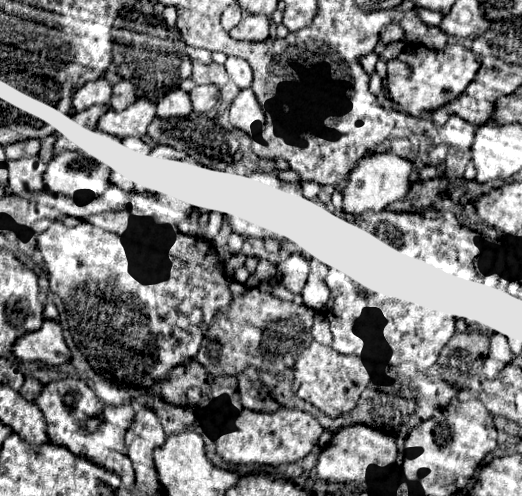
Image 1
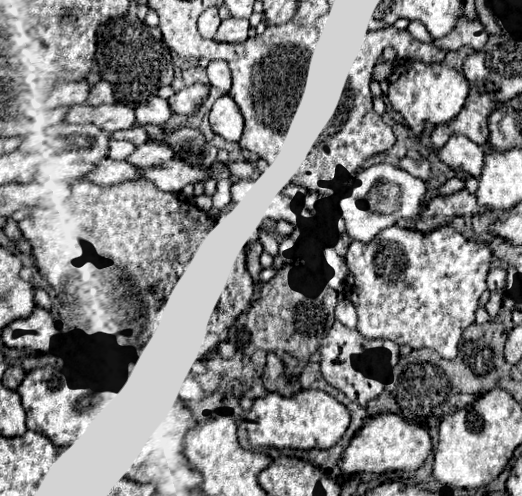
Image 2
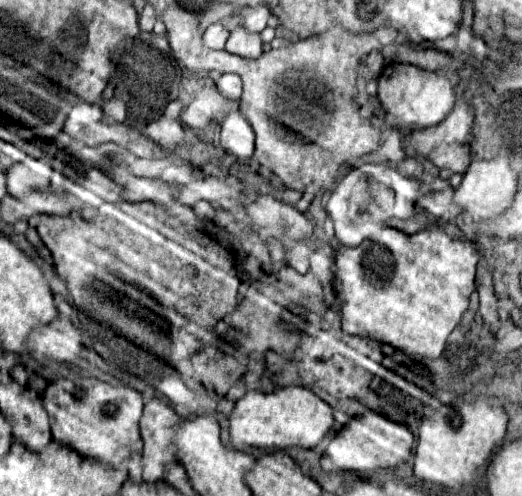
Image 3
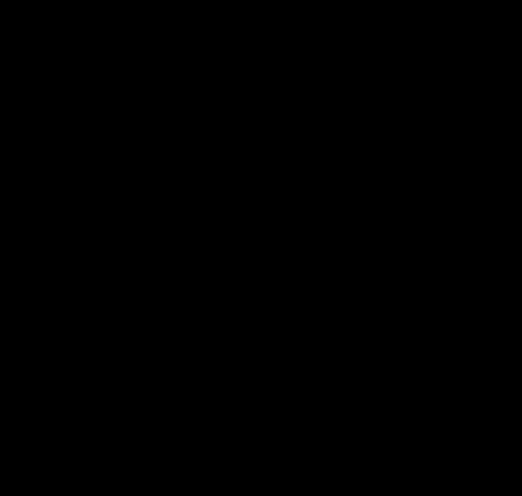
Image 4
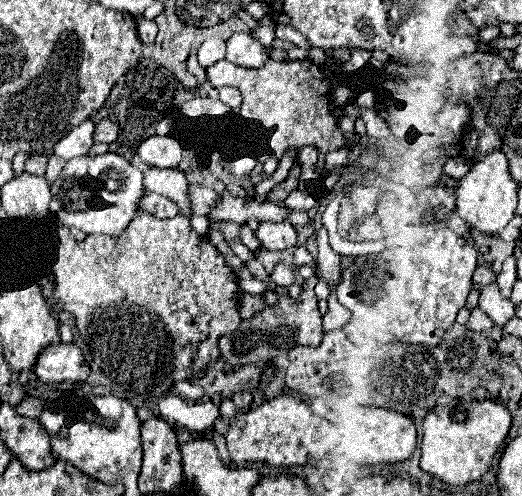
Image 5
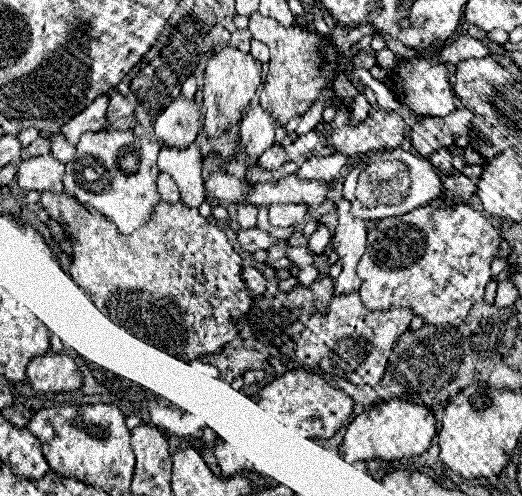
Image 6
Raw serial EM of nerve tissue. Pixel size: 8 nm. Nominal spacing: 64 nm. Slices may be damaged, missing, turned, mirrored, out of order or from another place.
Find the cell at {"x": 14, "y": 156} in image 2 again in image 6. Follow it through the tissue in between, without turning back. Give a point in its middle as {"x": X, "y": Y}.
{"x": 43, "y": 173}

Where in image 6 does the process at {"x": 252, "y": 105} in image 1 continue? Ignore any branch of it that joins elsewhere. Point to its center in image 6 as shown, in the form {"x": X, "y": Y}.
{"x": 258, "y": 132}

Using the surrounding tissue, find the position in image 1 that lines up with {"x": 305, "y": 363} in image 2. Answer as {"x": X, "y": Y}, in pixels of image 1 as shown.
{"x": 278, "y": 382}

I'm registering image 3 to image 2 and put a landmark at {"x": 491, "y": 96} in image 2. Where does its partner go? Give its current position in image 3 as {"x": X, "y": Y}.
{"x": 484, "y": 99}

